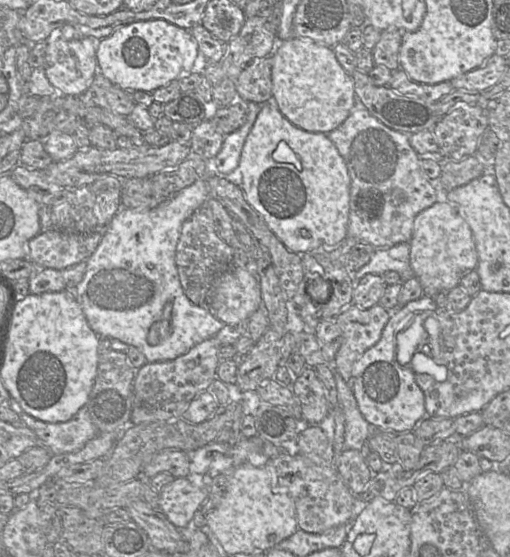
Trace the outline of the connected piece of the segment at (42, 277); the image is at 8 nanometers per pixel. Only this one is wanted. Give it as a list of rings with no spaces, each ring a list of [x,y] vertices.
[[[86,261],[61,270],[39,269],[29,278],[29,293],[37,295],[45,292],[63,291],[68,282],[79,283],[82,281],[85,270]]]

